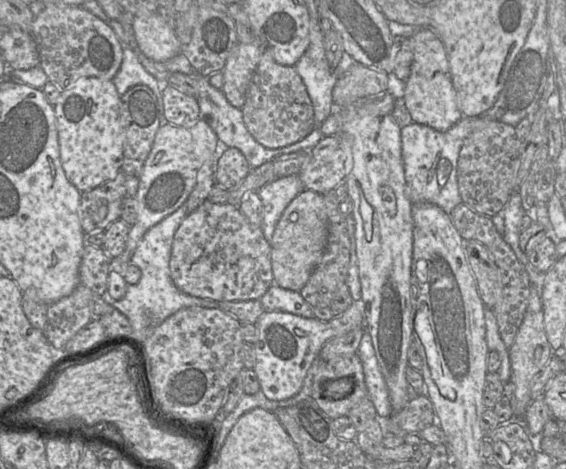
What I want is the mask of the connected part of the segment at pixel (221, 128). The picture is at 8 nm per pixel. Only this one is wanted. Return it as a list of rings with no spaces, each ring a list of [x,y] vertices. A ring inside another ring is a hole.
[[[179,53],[175,57],[162,62],[162,64],[169,72],[181,72],[183,74],[193,75],[197,83],[197,101],[200,108],[200,118],[203,118],[208,122],[212,130],[217,135],[221,146],[234,147],[242,152],[242,154],[247,159],[251,170],[261,166],[265,162],[272,161],[272,159],[281,154],[289,154],[298,151],[309,151],[324,137],[319,127],[315,126],[308,135],[293,144],[282,148],[266,148],[257,142],[255,138],[249,133],[243,120],[242,110],[232,106],[226,99],[222,90],[213,87],[209,83],[207,76],[196,73],[184,54]]]

